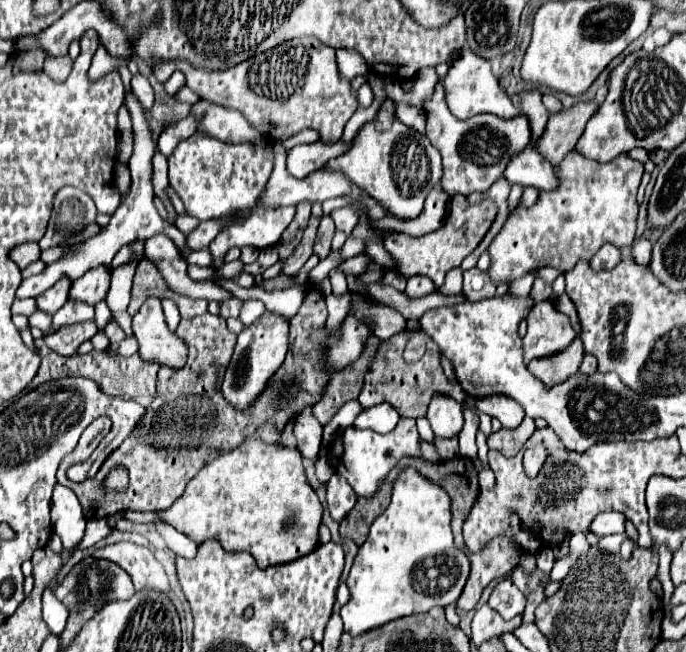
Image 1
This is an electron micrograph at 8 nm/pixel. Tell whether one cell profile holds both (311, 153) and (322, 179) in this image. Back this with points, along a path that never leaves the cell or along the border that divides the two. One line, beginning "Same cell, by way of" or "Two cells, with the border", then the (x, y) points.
Two cells, with the border (287, 152), (286, 167), (289, 174), (292, 174), (295, 178), (306, 178), (313, 172), (326, 167)

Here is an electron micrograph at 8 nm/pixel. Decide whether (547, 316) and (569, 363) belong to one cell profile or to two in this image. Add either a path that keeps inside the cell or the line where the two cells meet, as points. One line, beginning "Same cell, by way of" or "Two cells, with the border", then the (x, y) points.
Two cells, with the border (526, 363), (532, 362), (534, 359), (551, 357), (568, 350), (569, 346), (575, 341), (577, 334)

